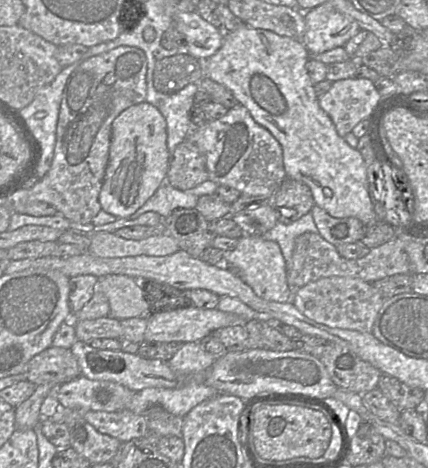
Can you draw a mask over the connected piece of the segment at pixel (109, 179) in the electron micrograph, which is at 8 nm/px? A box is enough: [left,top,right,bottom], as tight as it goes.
[99,102,169,218]

